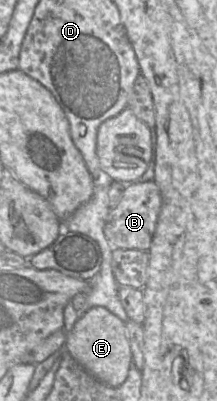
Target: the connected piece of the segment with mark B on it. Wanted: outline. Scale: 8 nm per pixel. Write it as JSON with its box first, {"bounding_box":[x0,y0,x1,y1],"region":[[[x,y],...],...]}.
{"bounding_box":[104,180,161,251],"region":[[[154,180],[136,181],[125,186],[120,201],[110,209],[104,226],[104,235],[112,249],[148,251],[156,230],[161,206],[161,192]]]}

